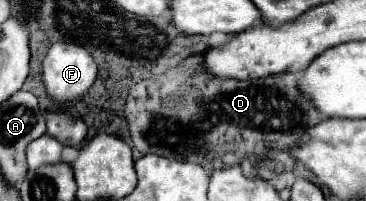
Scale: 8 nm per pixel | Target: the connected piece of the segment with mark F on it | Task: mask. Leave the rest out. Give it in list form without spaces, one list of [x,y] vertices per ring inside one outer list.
[[[53,43],[43,59],[43,83],[61,105],[79,99],[95,81],[97,65],[93,55],[75,43]]]

